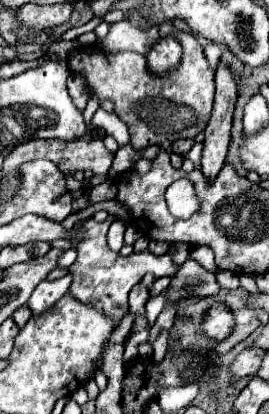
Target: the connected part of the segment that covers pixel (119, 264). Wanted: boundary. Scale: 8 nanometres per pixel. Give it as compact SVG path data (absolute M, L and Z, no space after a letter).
M108 216L106 222L96 222L94 218L88 218L84 222L84 242L76 246L76 262L68 268L68 274L72 274L72 284L70 284L70 294L90 306L96 306L96 310L102 310L102 314L108 314L116 326L128 312L128 294L130 290L142 280L146 272L152 272L154 276L174 276L176 266L172 262L170 254L164 256L154 256L148 250L142 252L132 252L128 258L120 256L120 252L112 252L106 244L106 234L110 224L114 222L114 216Z

